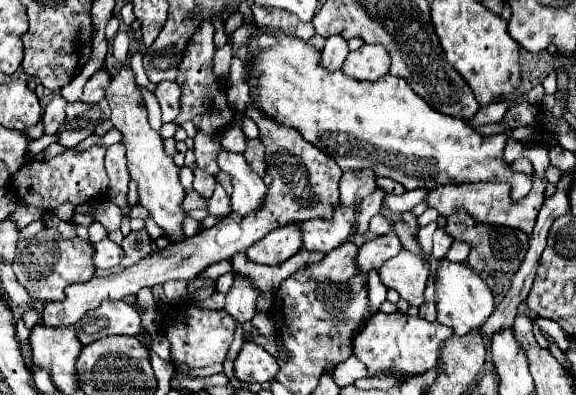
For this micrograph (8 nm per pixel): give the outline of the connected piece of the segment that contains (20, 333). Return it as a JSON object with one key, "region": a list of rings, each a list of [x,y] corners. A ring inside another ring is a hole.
{"region":[[[18,320],[18,322],[16,322],[16,338],[18,338],[18,342],[20,342],[20,346],[22,346],[22,352],[26,354],[26,358],[30,358],[30,348],[28,348],[28,336],[30,336],[30,330],[26,328],[24,320]]]}

